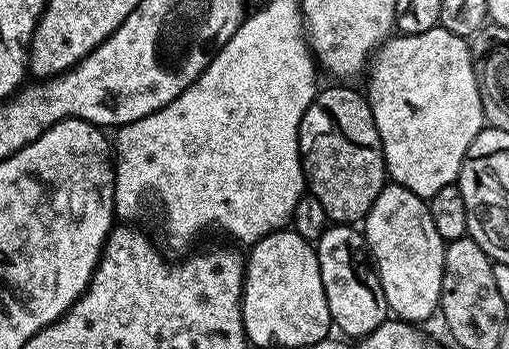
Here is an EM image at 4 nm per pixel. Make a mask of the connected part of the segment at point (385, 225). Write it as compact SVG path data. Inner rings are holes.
M387 184L383 186L380 196L372 204L364 219L364 237L369 257L378 272L378 279L384 288L386 305L395 319L411 324L422 324L425 318L439 313L442 300L442 277L444 276L444 256L446 243L442 241L440 232L436 232L436 224L432 224L432 212L427 199L416 196L416 192L408 192L408 188Z

